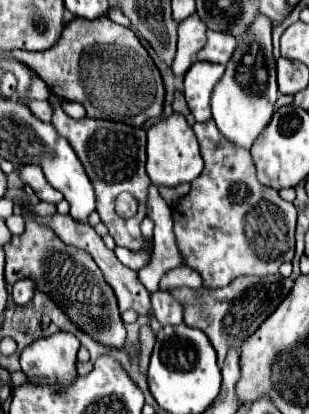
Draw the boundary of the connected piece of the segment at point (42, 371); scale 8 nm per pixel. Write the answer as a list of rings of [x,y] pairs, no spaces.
[[[56,332],[46,338],[34,340],[20,354],[22,372],[34,386],[68,388],[76,372],[76,352],[80,342],[68,332]]]

